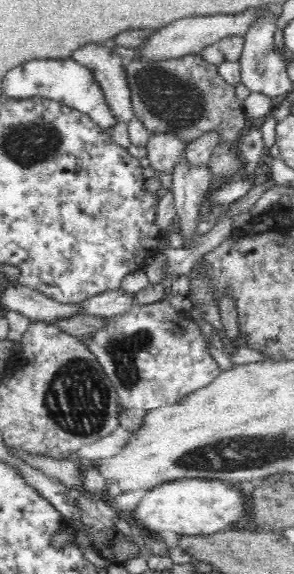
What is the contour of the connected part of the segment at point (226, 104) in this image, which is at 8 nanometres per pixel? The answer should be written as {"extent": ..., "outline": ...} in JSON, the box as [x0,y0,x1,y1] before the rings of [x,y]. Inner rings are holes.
{"extent":[125,55,246,186],"outline":[[[186,55],[182,58],[167,60],[147,60],[137,56],[125,61],[125,77],[130,89],[134,117],[145,126],[149,134],[173,134],[184,144],[197,141],[205,134],[220,134],[220,145],[213,149],[207,169],[211,172],[209,186],[221,180],[229,180],[244,167],[244,160],[239,154],[239,148],[233,145],[241,139],[241,131],[245,127],[246,114],[244,104],[237,99],[235,87],[230,86],[218,74],[218,66],[205,62],[199,55]]]}

